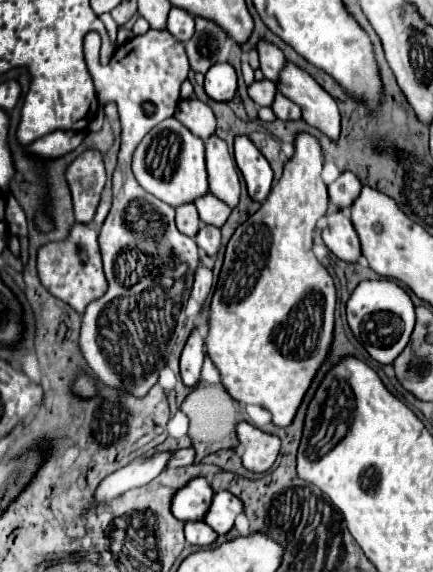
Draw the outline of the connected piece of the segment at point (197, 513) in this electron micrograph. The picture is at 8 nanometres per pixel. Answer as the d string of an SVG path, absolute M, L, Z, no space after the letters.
M197 476L173 494L171 514L183 522L203 520L205 518L203 514L209 510L211 498L213 498L213 490L209 482L203 476Z

